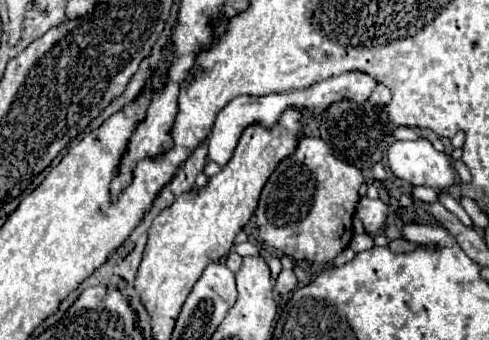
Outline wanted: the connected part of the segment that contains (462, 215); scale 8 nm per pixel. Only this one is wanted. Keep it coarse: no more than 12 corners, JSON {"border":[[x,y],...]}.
{"border":[[443,193],[439,201],[467,227],[471,217],[451,195]]}

